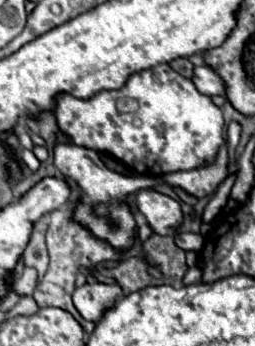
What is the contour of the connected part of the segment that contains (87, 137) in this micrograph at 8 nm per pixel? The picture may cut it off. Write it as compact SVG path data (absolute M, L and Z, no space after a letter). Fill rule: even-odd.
M167 63L133 73L121 89L101 91L87 101L61 95L53 113L59 129L75 145L111 153L137 175L167 175L195 169L211 161L225 143L221 109L213 105L211 97L199 93L191 79L175 73ZM121 97L135 99L137 111L119 111L117 101Z

